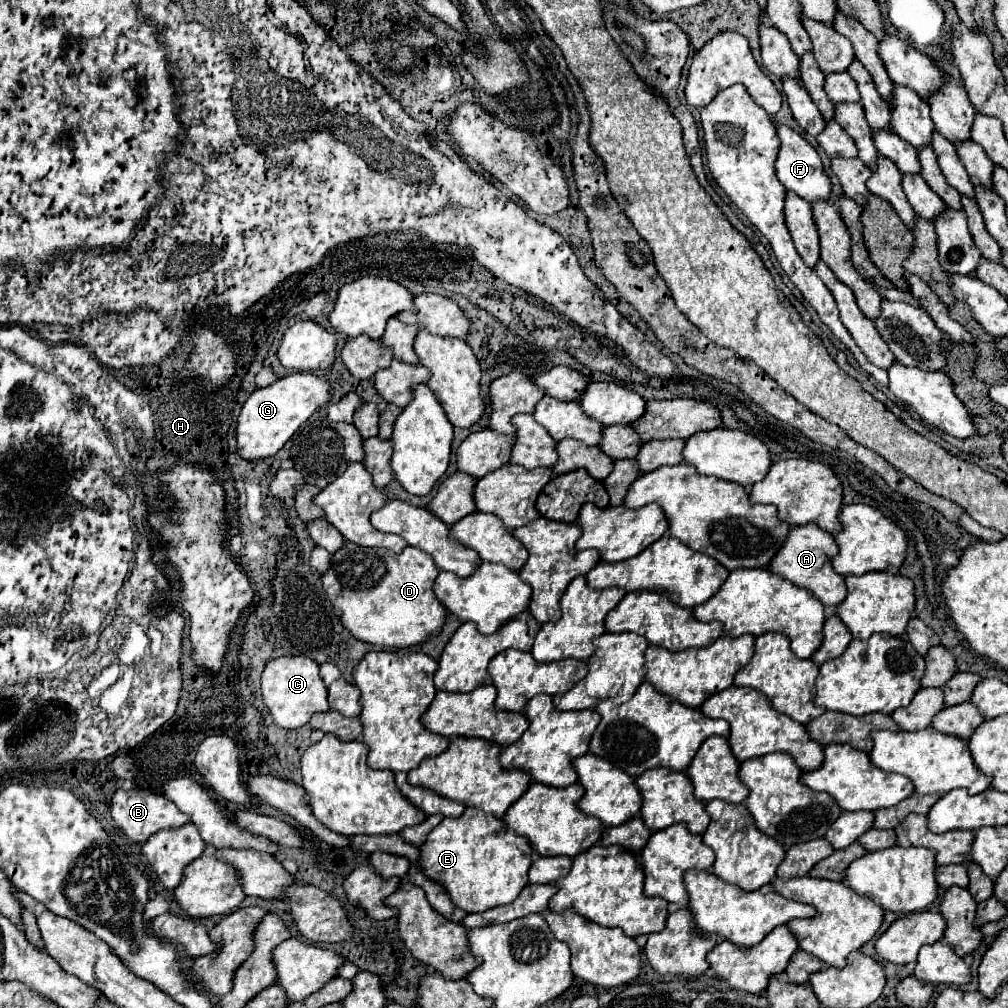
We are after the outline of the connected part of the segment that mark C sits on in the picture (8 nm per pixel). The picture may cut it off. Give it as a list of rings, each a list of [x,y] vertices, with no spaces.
[[[280,656],[268,660],[262,672],[262,702],[280,728],[300,728],[314,712],[326,712],[326,686],[318,676],[318,664],[308,656]]]

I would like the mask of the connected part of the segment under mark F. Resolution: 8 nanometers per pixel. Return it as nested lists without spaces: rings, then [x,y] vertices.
[[[778,124],[776,126],[776,134],[780,140],[780,150],[776,156],[776,176],[778,180],[784,184],[786,190],[792,190],[794,194],[798,194],[800,198],[804,198],[806,202],[814,202],[814,200],[826,200],[830,194],[830,180],[824,174],[822,168],[822,160],[818,156],[818,152],[792,128]]]

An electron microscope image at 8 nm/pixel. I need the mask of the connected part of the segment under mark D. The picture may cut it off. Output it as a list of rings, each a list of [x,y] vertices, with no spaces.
[[[344,542],[344,546],[332,556],[330,568],[322,574],[322,588],[330,604],[336,610],[340,610],[342,626],[354,638],[368,644],[376,644],[376,646],[404,648],[404,646],[414,646],[428,640],[444,624],[446,610],[432,592],[436,574],[438,574],[438,568],[434,560],[426,552],[420,552],[418,548],[406,546],[400,554],[396,554],[388,548],[364,548],[354,542]]]

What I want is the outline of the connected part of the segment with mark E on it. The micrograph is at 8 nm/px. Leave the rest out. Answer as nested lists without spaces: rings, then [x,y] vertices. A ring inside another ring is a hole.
[[[466,808],[460,818],[444,818],[428,834],[428,840],[420,846],[418,866],[426,878],[436,882],[450,894],[456,908],[462,908],[466,912],[484,912],[488,908],[510,904],[522,892],[522,888],[528,884],[532,854],[534,852],[528,846],[528,840],[506,830],[498,818],[484,814],[480,808]]]

